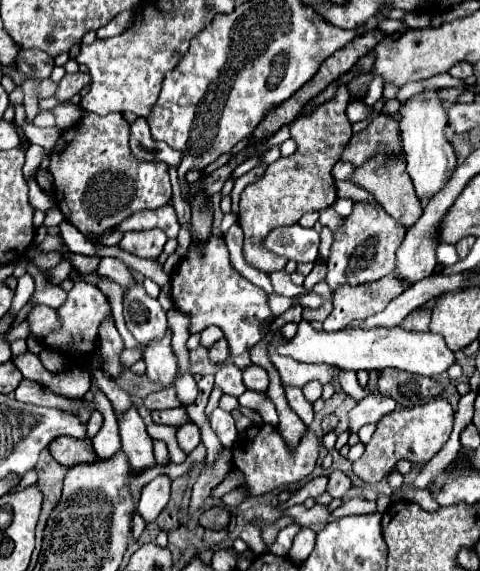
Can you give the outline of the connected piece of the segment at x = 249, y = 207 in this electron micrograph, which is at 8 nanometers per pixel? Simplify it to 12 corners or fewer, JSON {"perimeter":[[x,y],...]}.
{"perimeter":[[350,91],[290,123],[298,149],[240,195],[244,261],[286,257],[262,239],[336,201],[332,167],[352,137]]}

